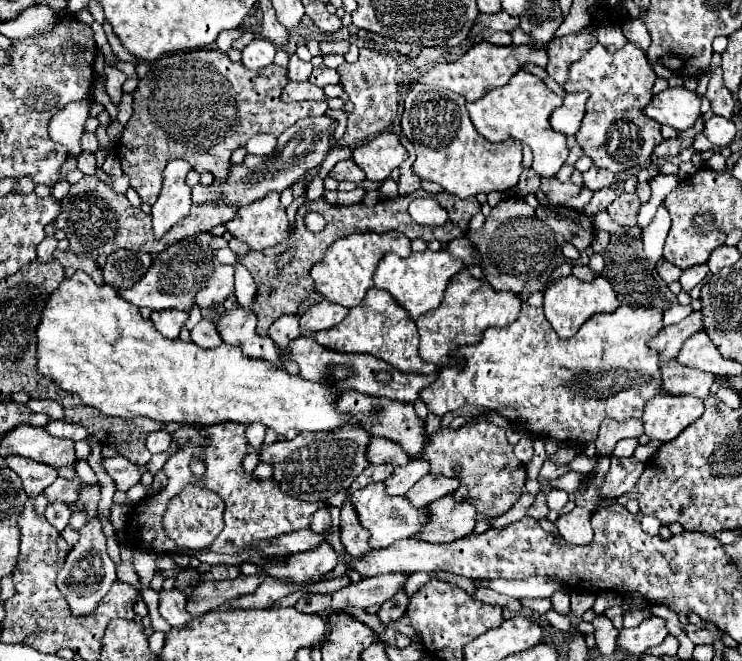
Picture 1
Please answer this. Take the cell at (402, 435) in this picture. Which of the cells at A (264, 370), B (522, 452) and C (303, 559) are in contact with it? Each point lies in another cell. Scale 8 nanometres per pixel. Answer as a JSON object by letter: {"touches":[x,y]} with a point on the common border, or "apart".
{"A":{"touches":[344,413]},"B":"apart","C":"apart"}

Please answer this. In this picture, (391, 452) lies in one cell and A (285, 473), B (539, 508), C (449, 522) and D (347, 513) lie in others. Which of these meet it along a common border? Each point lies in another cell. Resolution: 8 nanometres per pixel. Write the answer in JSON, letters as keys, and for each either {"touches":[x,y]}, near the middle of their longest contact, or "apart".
{"A":{"touches":[367,450]},"B":"apart","C":"apart","D":"apart"}

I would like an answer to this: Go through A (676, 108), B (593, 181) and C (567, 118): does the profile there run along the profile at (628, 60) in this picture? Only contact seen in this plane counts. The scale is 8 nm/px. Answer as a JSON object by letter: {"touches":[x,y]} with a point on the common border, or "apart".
{"A":{"touches":[650,116]},"B":{"touches":[604,168]},"C":{"touches":[584,106]}}

